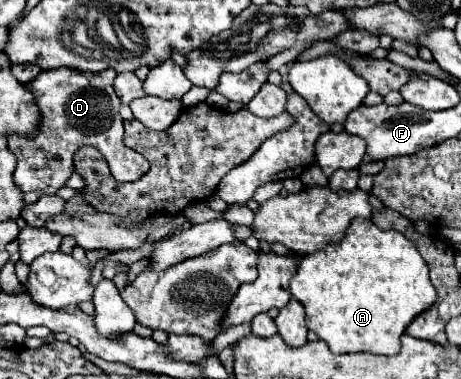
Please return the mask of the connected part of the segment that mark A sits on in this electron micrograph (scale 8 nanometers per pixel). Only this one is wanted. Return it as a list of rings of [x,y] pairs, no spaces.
[[[354,219],[342,241],[328,243],[318,253],[304,255],[290,279],[290,293],[304,305],[308,329],[326,341],[334,353],[368,351],[374,355],[396,355],[400,351],[400,337],[410,321],[436,301],[428,265],[410,239],[398,231],[382,231],[368,219]]]

